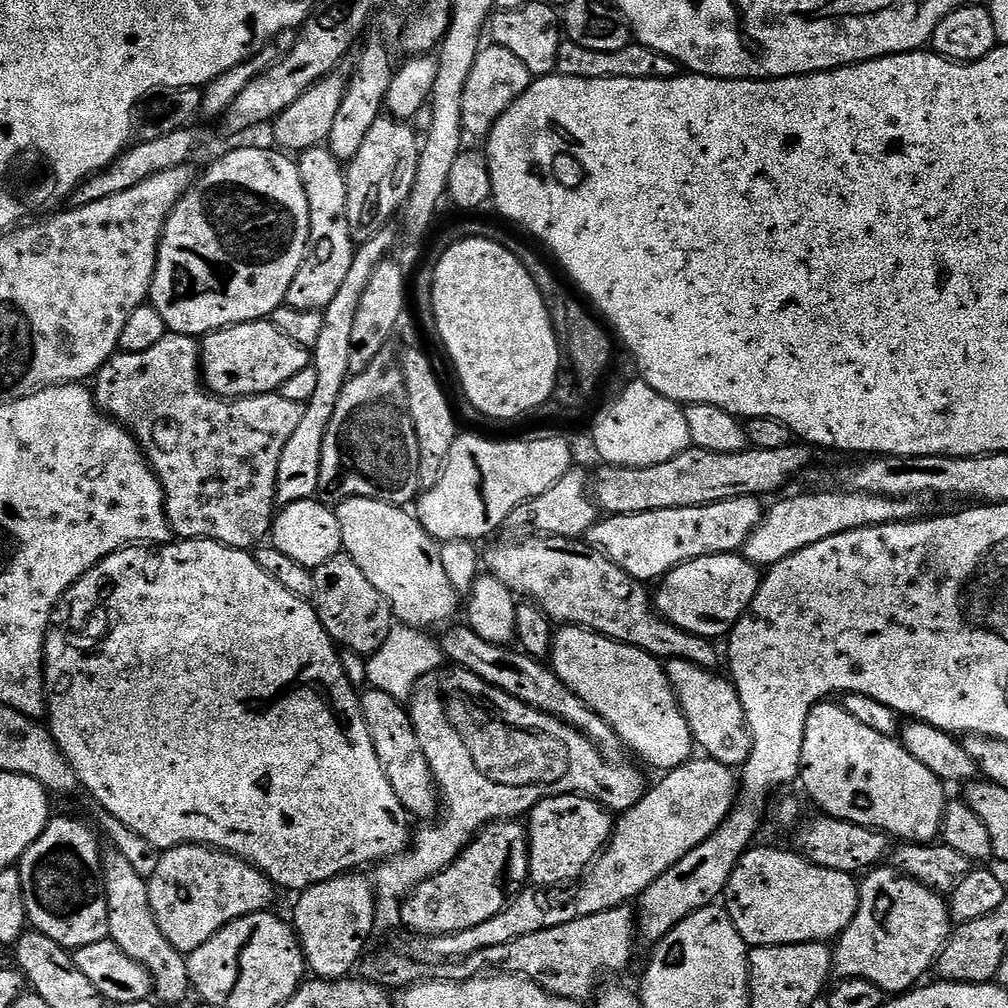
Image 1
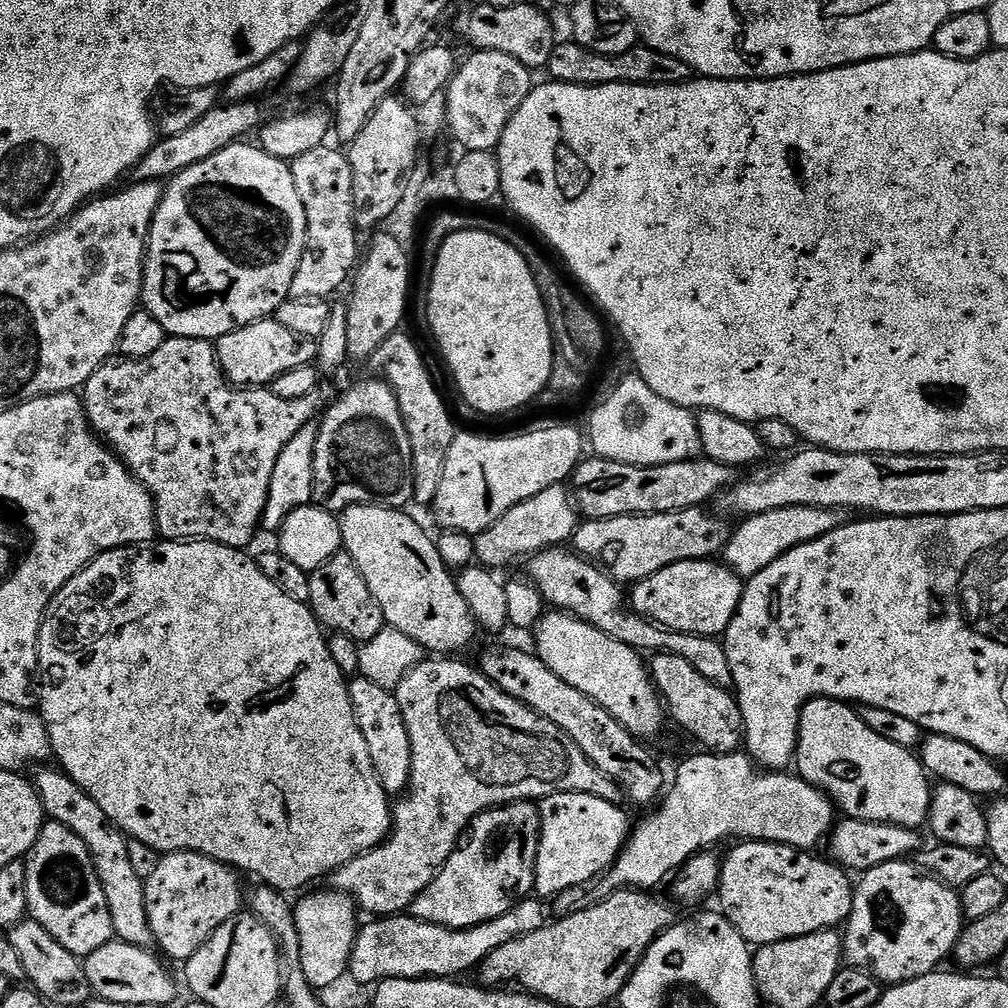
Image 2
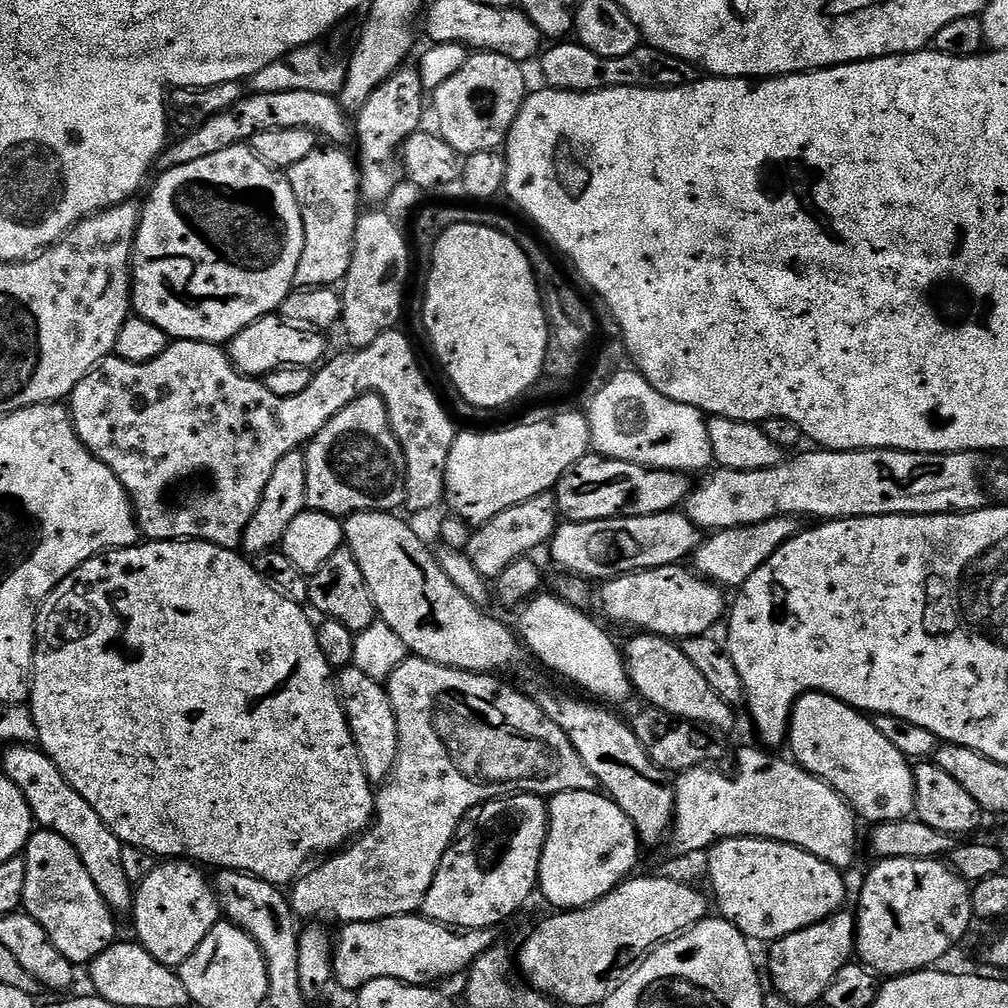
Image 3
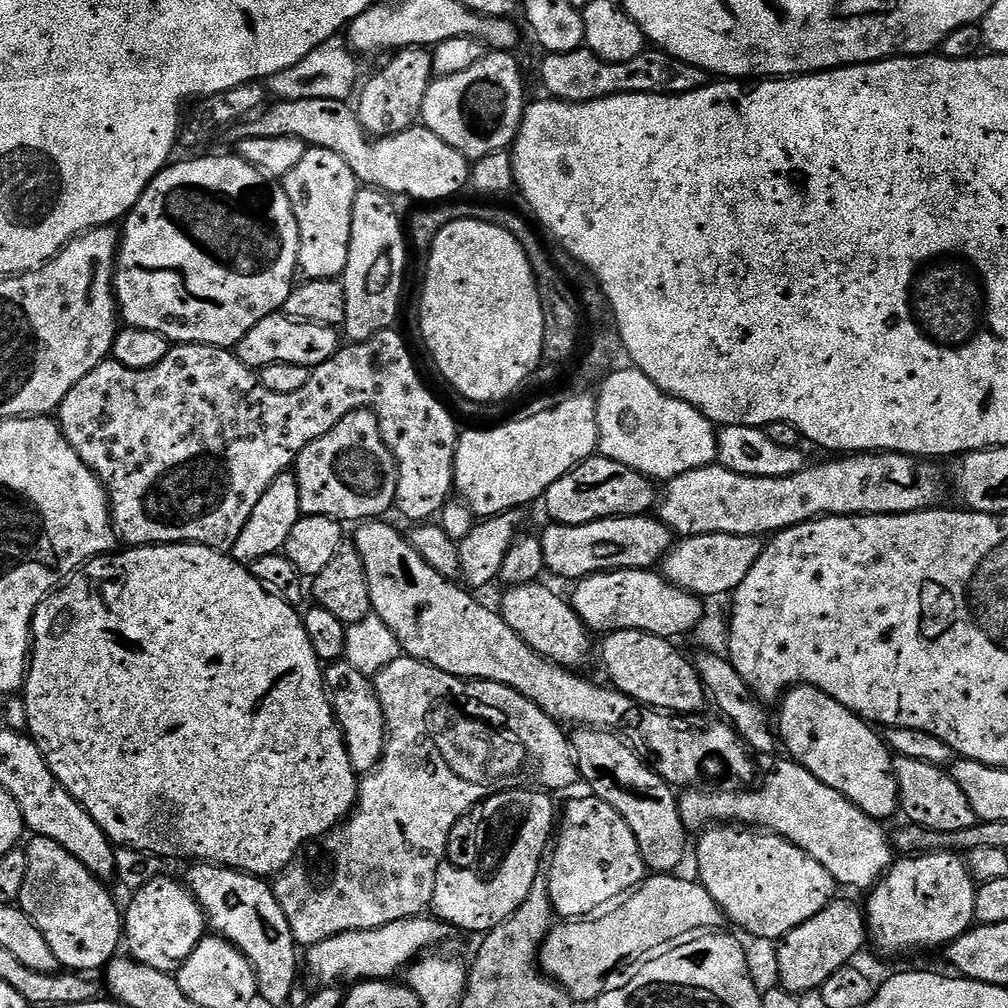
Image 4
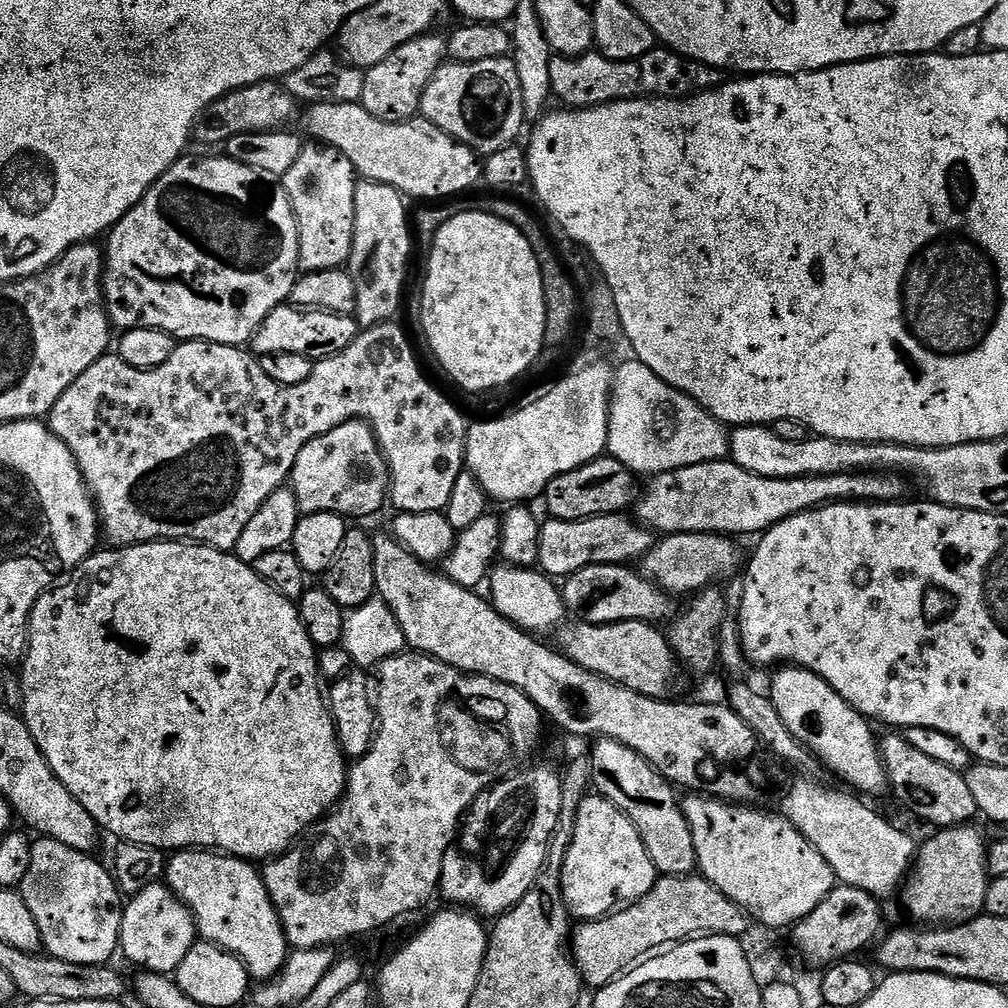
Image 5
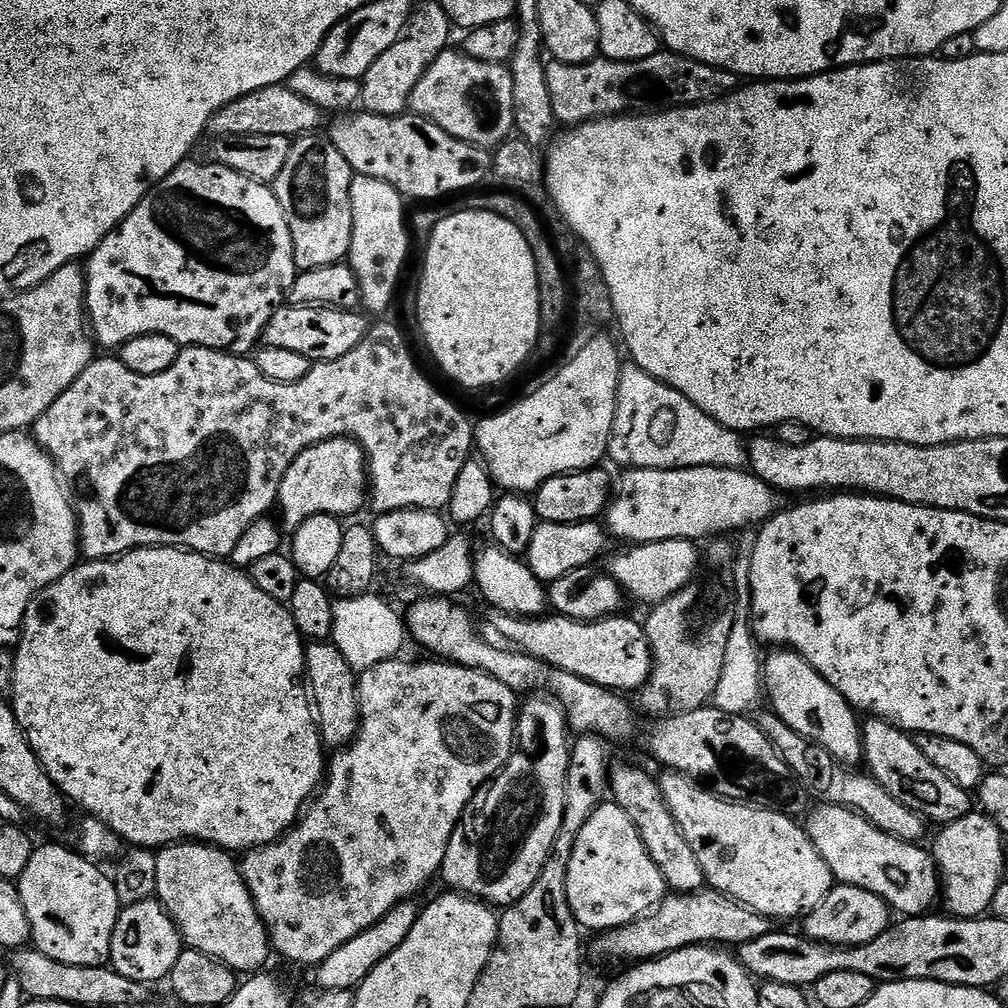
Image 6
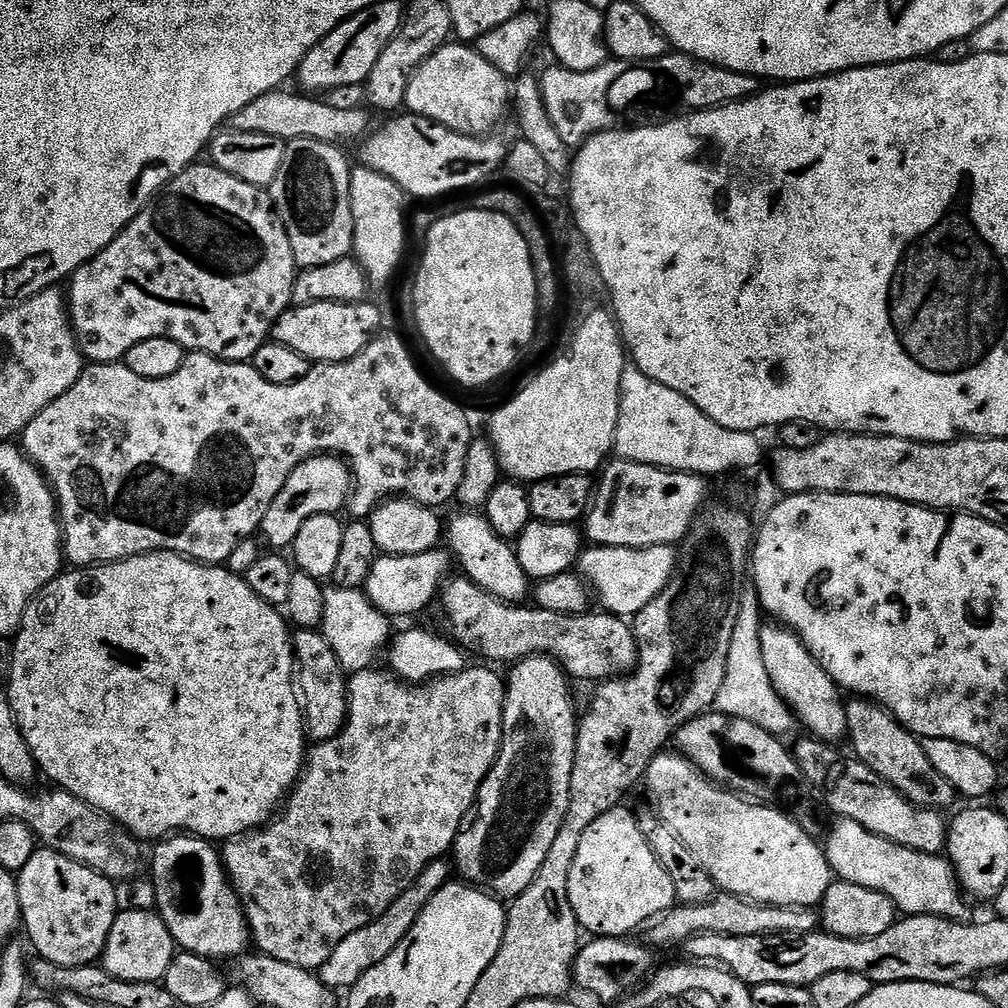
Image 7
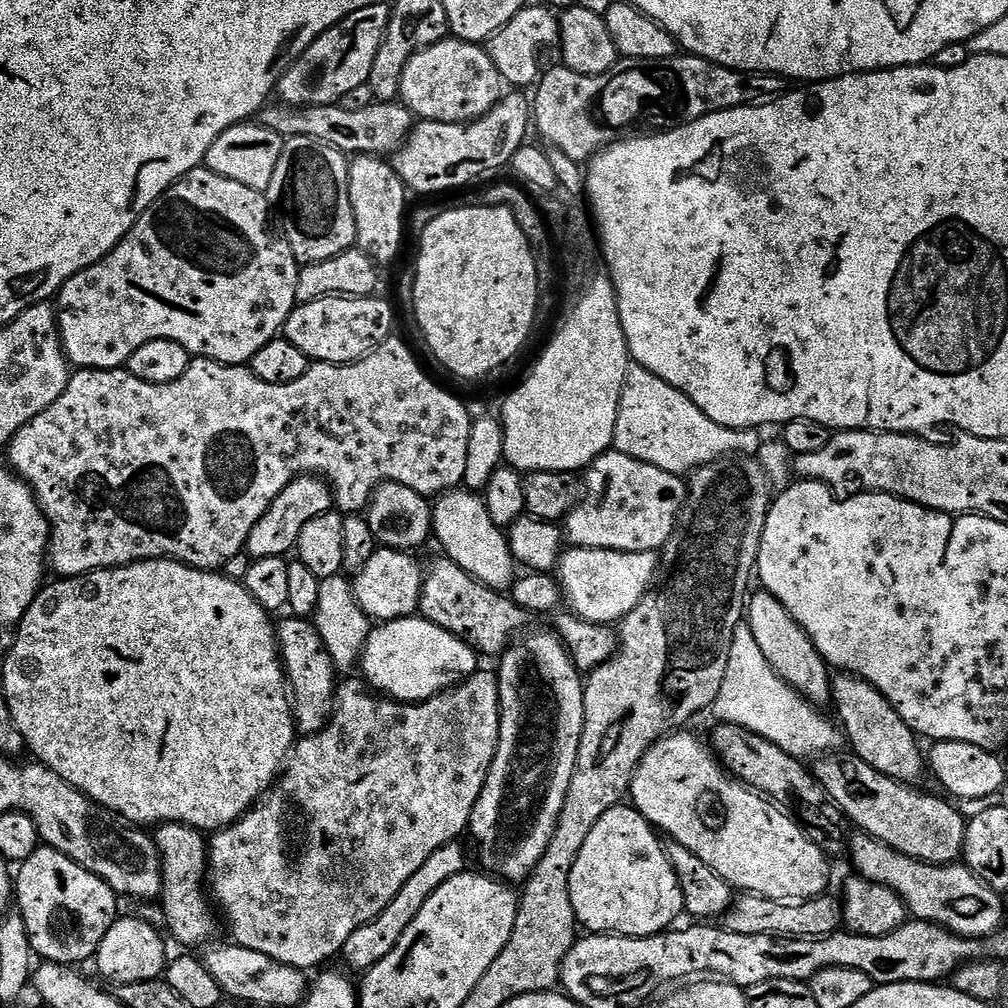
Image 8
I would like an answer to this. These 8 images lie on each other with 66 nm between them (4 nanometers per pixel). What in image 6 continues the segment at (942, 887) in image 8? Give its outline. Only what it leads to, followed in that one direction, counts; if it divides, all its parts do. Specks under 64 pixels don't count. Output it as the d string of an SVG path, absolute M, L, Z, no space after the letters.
M820 804L808 816L808 837L818 854L830 866L833 877L839 883L858 886L878 894L901 917L923 916L941 895L940 873L936 871L936 859L931 851L920 849L919 843L887 836L864 816L850 808Z

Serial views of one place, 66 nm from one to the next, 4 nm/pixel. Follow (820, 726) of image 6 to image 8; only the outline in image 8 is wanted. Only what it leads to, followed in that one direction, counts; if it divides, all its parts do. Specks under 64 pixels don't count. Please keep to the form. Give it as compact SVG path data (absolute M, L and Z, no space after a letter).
M763 590L751 593L746 604L746 623L750 626L750 634L754 634L754 642L758 642L762 655L766 657L766 662L770 662L778 678L785 680L797 694L805 696L817 706L829 703L832 676L828 663L822 658L822 654L818 654L814 642L810 642L806 630L802 630L802 626L798 626L798 622L790 618L786 606L782 606L782 602L774 598L774 594Z

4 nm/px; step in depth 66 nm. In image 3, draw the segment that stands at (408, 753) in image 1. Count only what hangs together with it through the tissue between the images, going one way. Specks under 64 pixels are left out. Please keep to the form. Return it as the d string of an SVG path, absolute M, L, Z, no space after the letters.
M356 667L339 669L335 682L358 746L358 754L362 758L362 770L366 770L366 778L371 784L379 786L391 776L398 754L398 718L394 718L390 694L381 681L370 678Z

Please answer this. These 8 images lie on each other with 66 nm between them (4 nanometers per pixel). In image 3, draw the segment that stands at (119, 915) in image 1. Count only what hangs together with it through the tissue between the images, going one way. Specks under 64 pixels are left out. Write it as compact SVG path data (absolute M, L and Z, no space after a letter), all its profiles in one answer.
M13 744L11 748L3 749L2 756L2 770L8 775L10 782L14 782L14 786L22 790L32 811L33 821L41 829L62 834L62 838L66 838L66 842L74 846L78 858L82 858L82 866L86 866L86 874L90 874L94 886L98 886L98 894L102 894L113 913L131 913L134 885L126 876L125 863L122 860L122 850L126 845L112 833L106 822L102 822L102 818L98 818L98 810L94 810L94 806L90 806L90 802L86 802L86 798L82 798L82 794L78 794L78 790L74 790L70 782L66 782L58 766L54 766L51 758L39 747L32 744Z

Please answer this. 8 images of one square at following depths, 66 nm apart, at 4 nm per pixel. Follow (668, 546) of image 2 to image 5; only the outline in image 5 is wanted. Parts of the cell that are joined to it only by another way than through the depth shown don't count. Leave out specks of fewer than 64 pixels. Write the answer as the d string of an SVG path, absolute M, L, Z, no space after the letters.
M613 514L610 516L595 516L585 520L554 520L545 519L540 525L540 545L538 554L540 562L539 571L543 572L549 578L567 578L573 576L578 570L586 566L598 566L599 564L623 564L631 565L631 560L639 561L650 549L654 543L654 536L649 529L643 525L627 520L627 515Z

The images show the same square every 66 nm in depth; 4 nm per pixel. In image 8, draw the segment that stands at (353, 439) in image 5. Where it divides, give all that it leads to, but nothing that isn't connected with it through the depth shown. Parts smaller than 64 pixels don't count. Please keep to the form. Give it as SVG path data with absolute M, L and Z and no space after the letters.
M300 476L297 480L291 480L286 490L282 490L282 494L274 498L266 514L258 518L254 530L250 530L246 545L247 555L252 560L261 560L271 556L287 557L289 555L287 552L291 553L295 549L298 538L302 534L302 526L306 526L310 518L331 512L333 508L331 487L323 479L315 476Z

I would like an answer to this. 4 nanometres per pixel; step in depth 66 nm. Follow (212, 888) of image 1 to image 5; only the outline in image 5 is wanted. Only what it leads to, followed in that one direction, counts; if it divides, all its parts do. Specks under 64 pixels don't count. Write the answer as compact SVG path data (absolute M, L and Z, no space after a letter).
M167 883L148 886L146 890L142 890L142 894L131 897L124 905L119 951L122 956L124 952L130 963L137 964L137 969L161 974L175 973L176 967L180 965L182 958L186 958L186 954L190 954L192 945L197 943L197 940L196 919L192 917L192 911L169 890Z

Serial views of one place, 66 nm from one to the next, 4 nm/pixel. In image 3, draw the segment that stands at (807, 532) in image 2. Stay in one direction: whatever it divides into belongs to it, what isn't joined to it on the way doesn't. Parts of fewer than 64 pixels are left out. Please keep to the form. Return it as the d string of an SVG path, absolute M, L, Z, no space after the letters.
M779 516L750 526L713 531L709 535L712 537L709 540L707 537L694 553L695 571L721 589L739 590L746 578L750 578L750 574L754 574L754 570L758 570L758 566L762 566L762 562L766 562L766 558L770 558L774 550L781 548L791 536L796 535L796 524L797 521L791 516Z

